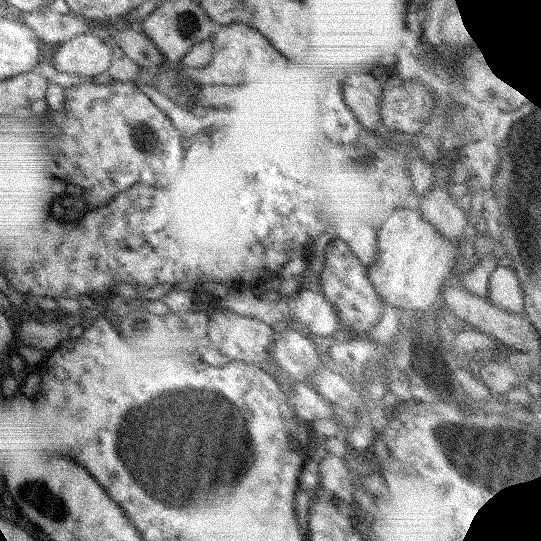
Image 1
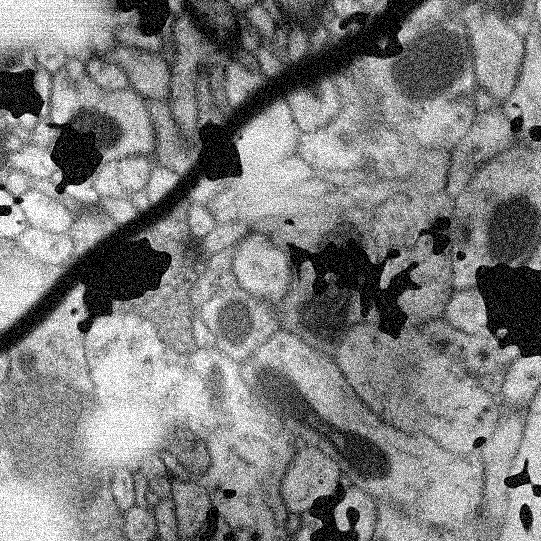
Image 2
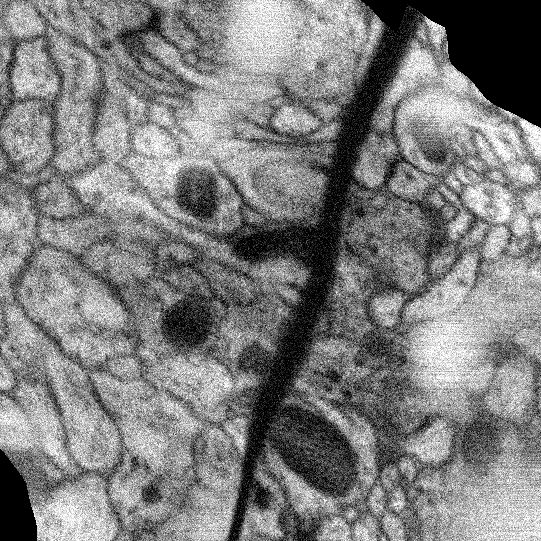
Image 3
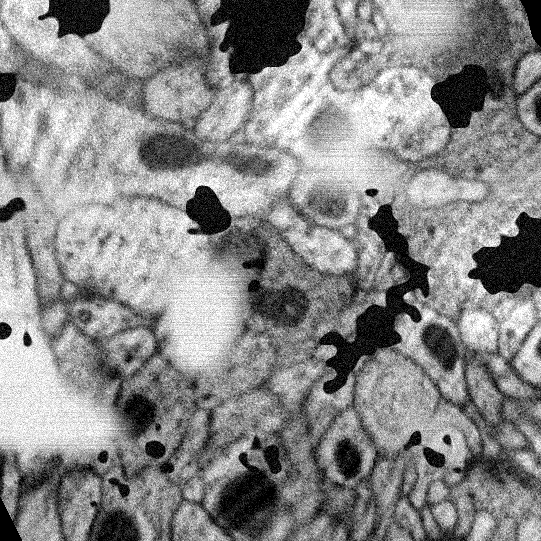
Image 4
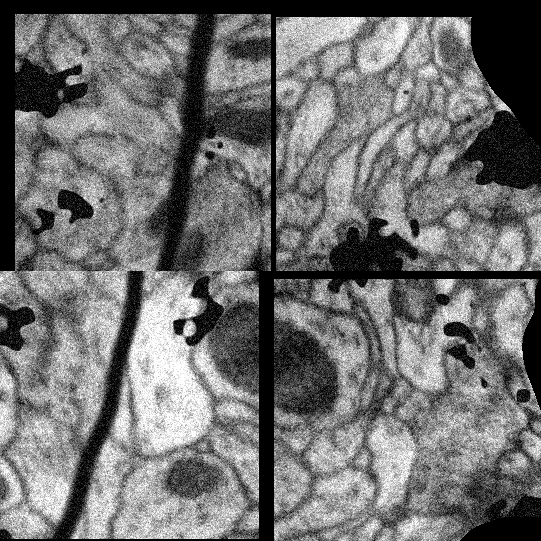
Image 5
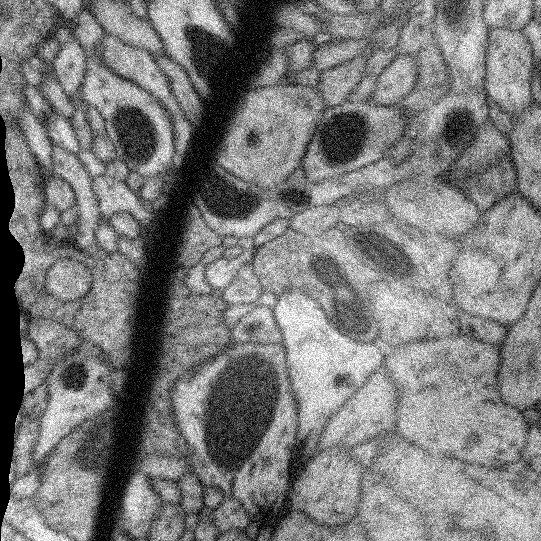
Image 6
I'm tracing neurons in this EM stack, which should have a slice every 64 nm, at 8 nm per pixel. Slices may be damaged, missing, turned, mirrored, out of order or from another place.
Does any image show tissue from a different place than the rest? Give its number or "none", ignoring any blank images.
1

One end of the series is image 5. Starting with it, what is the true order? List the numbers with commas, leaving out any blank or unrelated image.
5, 3, 6, 4, 2

